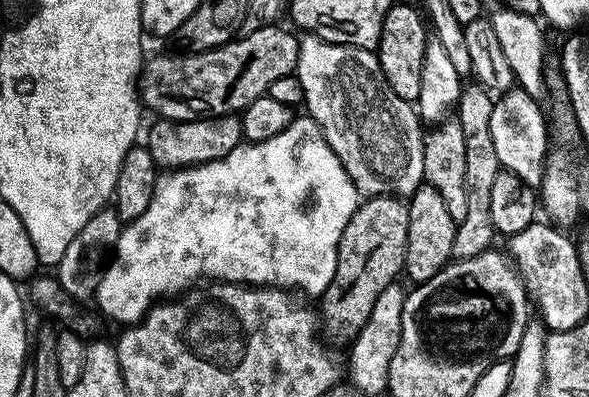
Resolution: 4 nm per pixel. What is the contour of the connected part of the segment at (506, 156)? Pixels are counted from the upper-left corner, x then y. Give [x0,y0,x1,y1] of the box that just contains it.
[491,88,551,187]

